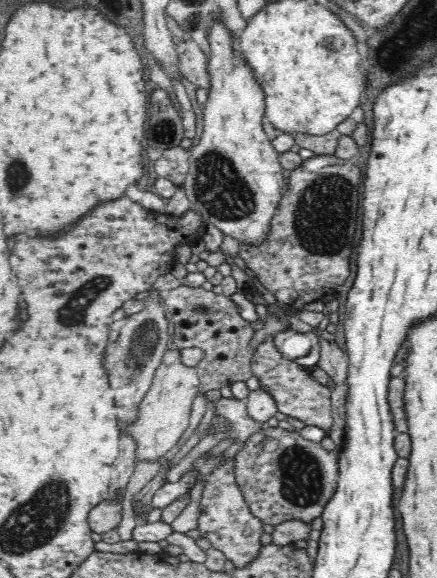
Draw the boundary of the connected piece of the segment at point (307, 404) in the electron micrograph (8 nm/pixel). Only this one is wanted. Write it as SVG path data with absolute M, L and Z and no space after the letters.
M275 335L262 338L250 360L251 372L260 381L260 389L268 391L273 397L277 412L305 422L306 425L318 426L328 432L331 430L333 413L331 394L327 386L317 382L307 365L288 360L275 345Z

